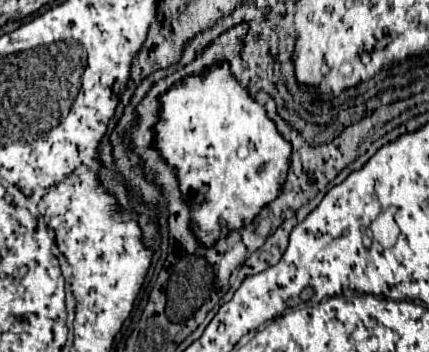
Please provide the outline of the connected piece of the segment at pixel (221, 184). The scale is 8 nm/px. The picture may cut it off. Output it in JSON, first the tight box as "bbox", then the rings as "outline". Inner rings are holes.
{"bbox":[155,66,291,246],"outline":[[[229,66],[211,68],[203,76],[193,76],[179,82],[173,90],[163,96],[161,118],[155,126],[157,148],[163,158],[179,170],[181,194],[193,214],[193,228],[205,246],[213,246],[219,240],[217,228],[227,226],[229,230],[241,228],[271,200],[279,196],[279,186],[287,174],[287,154],[291,154],[289,142],[281,138],[275,124],[267,118],[265,106],[255,102],[247,90],[231,76]]]}

